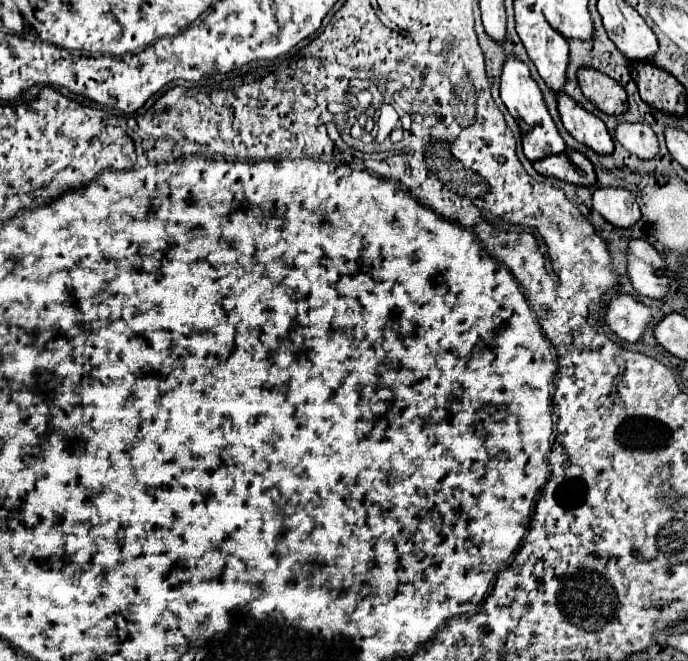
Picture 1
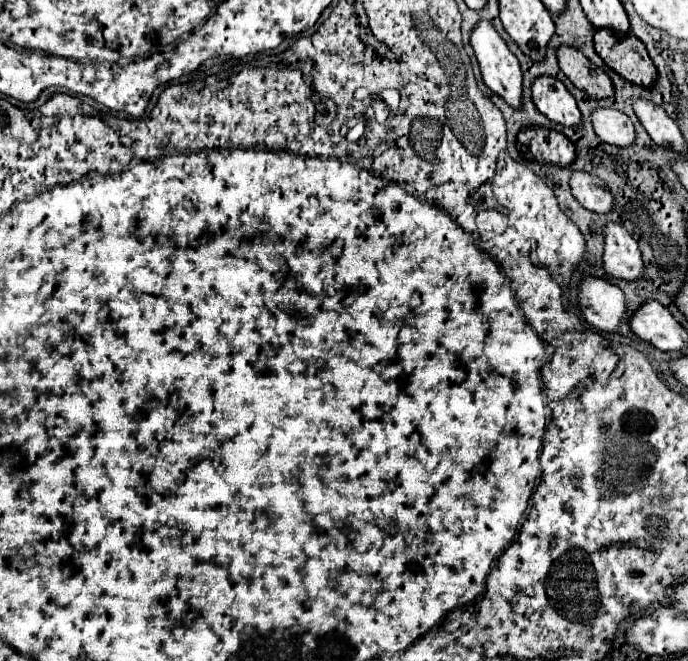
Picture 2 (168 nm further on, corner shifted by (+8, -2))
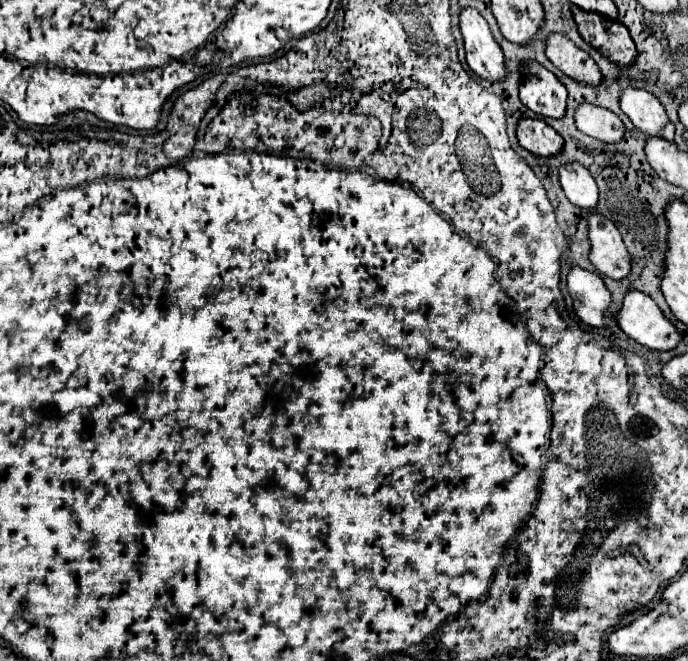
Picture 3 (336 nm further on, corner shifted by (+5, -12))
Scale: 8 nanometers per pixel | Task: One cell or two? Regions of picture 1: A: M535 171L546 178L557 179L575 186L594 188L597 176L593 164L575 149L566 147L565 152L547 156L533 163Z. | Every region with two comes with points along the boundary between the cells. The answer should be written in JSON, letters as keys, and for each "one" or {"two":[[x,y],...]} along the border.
{"A":"one"}

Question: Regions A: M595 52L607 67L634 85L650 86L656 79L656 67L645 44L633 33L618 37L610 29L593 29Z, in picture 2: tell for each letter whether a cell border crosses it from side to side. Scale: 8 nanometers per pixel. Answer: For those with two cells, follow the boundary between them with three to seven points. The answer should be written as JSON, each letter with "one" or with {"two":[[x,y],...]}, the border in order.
{"A":"one"}

